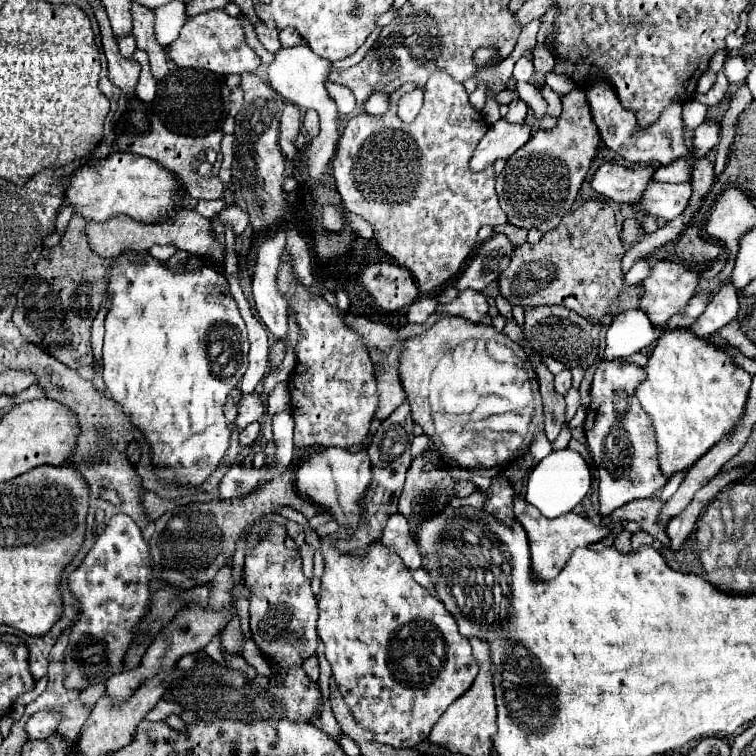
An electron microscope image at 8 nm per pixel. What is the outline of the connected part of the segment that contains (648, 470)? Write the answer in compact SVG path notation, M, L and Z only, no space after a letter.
M601 361L591 383L591 403L587 407L583 429L593 455L593 467L599 473L599 501L603 517L633 499L651 497L669 481L657 465L653 431L649 427L641 429L639 425L643 409L635 397L635 387L641 383L641 377L645 377L643 369L633 363Z

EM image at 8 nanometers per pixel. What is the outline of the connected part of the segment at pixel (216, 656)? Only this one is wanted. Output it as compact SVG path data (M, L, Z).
M222 632L217 634L212 641L204 648L206 654L216 663L225 666L225 661L221 653L221 640Z

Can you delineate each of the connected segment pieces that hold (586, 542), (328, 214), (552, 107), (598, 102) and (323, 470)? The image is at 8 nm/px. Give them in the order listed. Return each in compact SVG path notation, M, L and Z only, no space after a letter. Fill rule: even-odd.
M515 495L513 497L513 503L515 503L515 517L517 521L523 525L523 529L527 531L527 537L529 537L529 545L531 545L531 567L535 571L535 577L539 579L553 579L561 569L563 565L567 563L567 559L571 557L571 553L579 547L591 547L593 543L599 543L603 541L611 529L615 525L597 525L593 523L591 519L583 517L583 515L577 515L577 513L565 513L565 517L557 517L557 519L547 519L539 513L537 507L533 505L527 505L527 501L521 497L521 495Z
M327 205L323 209L323 217L321 219L323 219L325 229L329 229L329 231L339 231L343 227L343 211L341 211L341 207L337 211L333 205Z
M549 86L541 89L542 97L547 101L548 106L545 115L558 117L562 111L562 97L563 95L555 93Z
M597 79L595 83L591 83L587 89L587 97L589 97L593 121L599 127L603 143L609 149L617 151L627 161L631 161L631 163L657 163L659 161L659 165L669 165L677 159L691 157L689 155L691 149L683 143L683 121L681 121L683 103L675 101L675 103L667 105L663 109L663 113L659 115L659 119L653 125L643 129L637 125L637 115L621 105L621 101L617 99L617 93L615 93L613 85L609 85L609 81Z
M321 447L303 457L297 467L297 491L309 497L313 503L323 505L335 515L335 519L345 527L357 527L359 523L359 505L365 495L365 489L371 481L371 461L367 451L349 451L339 447Z

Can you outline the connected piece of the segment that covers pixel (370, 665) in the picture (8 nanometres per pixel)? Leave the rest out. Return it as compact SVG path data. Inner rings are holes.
M329 535L319 537L319 551L325 559L325 573L321 577L321 591L317 597L319 621L317 633L325 645L325 657L331 665L331 675L351 709L361 729L373 731L377 743L395 749L415 747L425 741L443 711L465 693L477 677L477 663L471 655L471 645L457 631L457 623L449 611L425 591L403 565L399 555L373 541L367 545L367 555L355 557L341 553Z

